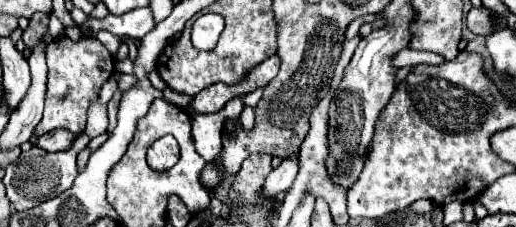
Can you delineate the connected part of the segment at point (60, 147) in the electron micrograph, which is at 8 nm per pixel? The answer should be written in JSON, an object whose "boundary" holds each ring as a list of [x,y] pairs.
{"boundary":[[[55,129],[55,131],[49,131],[49,133],[41,135],[41,137],[37,137],[35,145],[39,149],[43,149],[43,151],[49,151],[49,153],[53,153],[53,151],[65,151],[65,147],[69,147],[69,143],[75,137],[77,135],[73,135],[73,133],[65,131],[65,129]]]}

